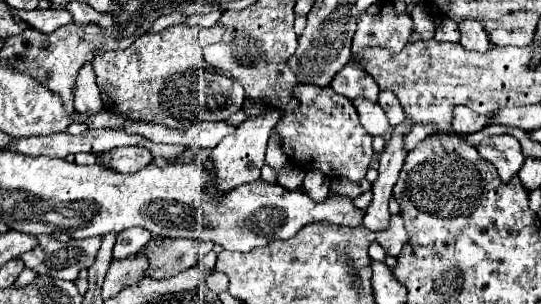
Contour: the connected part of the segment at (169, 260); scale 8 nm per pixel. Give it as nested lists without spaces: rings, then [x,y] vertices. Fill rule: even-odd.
[[[151,238],[139,254],[149,262],[145,276],[149,278],[171,278],[195,264],[199,264],[199,240],[173,240],[173,238]]]

